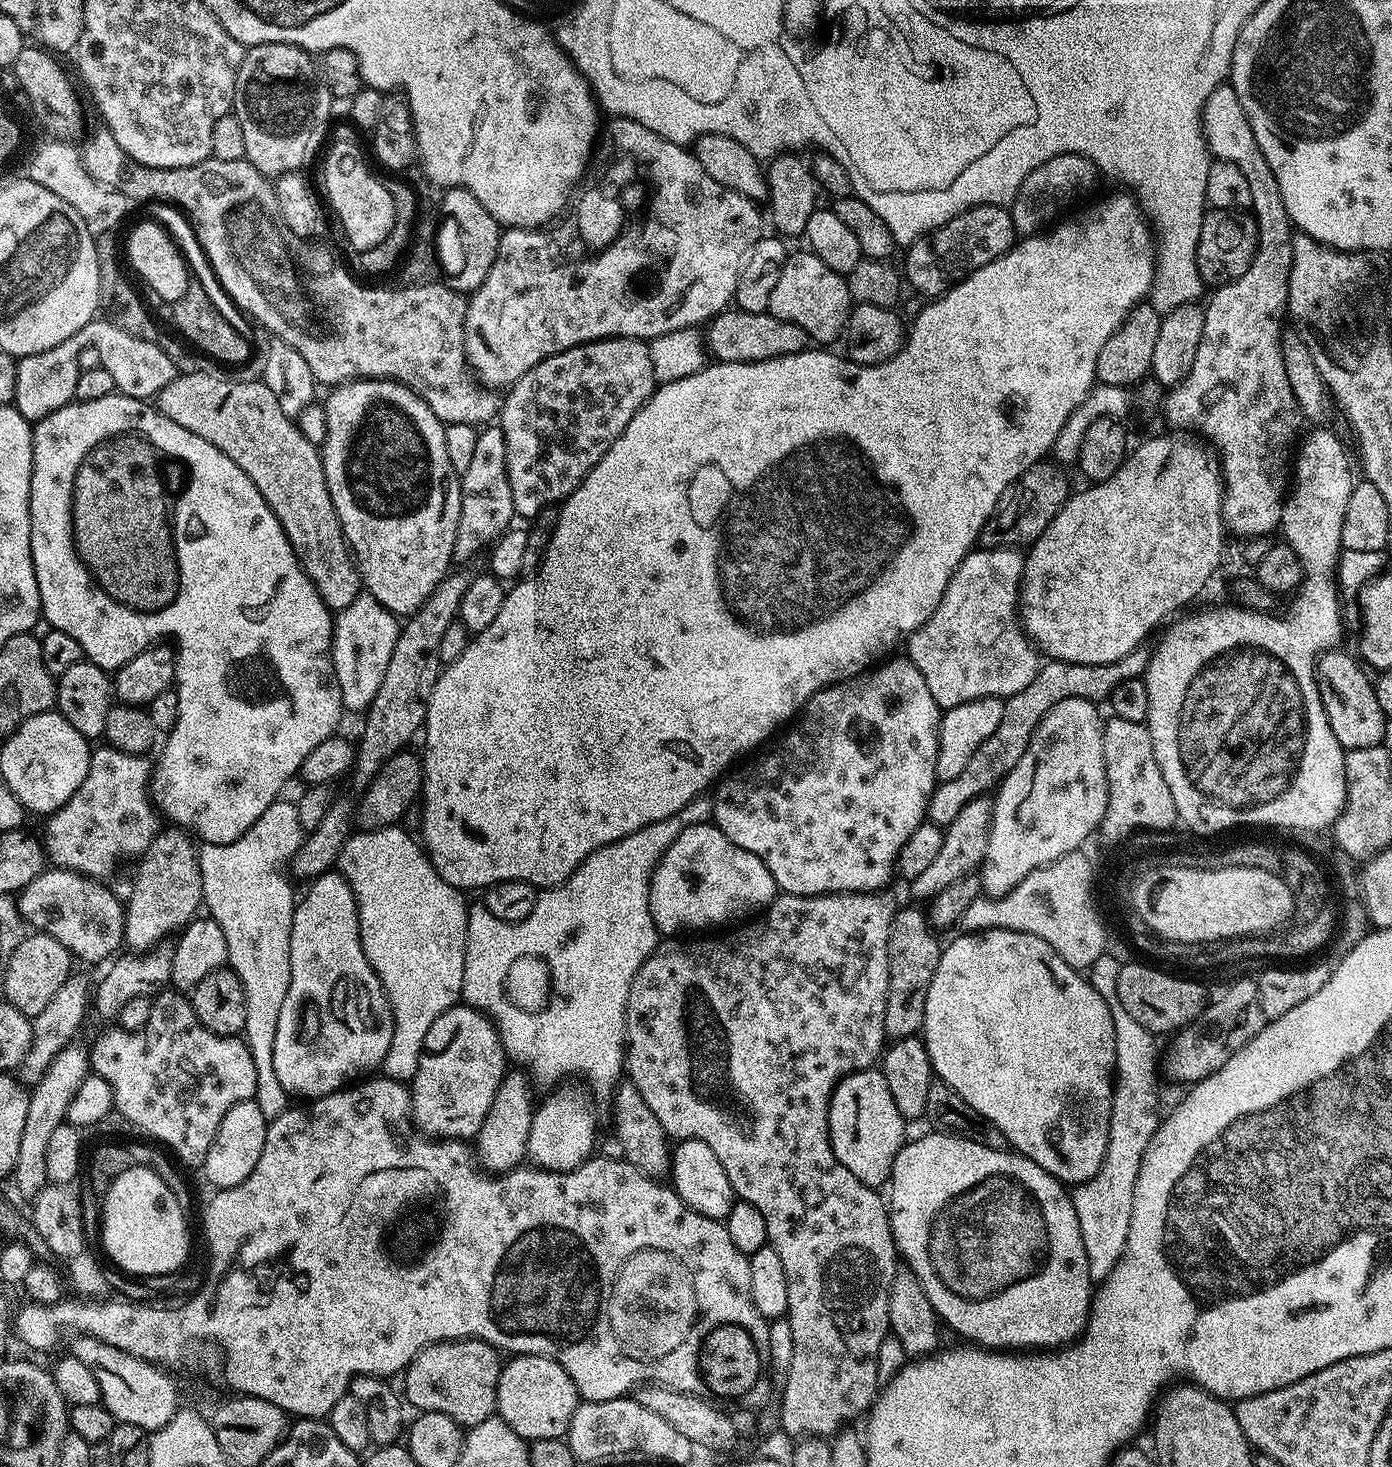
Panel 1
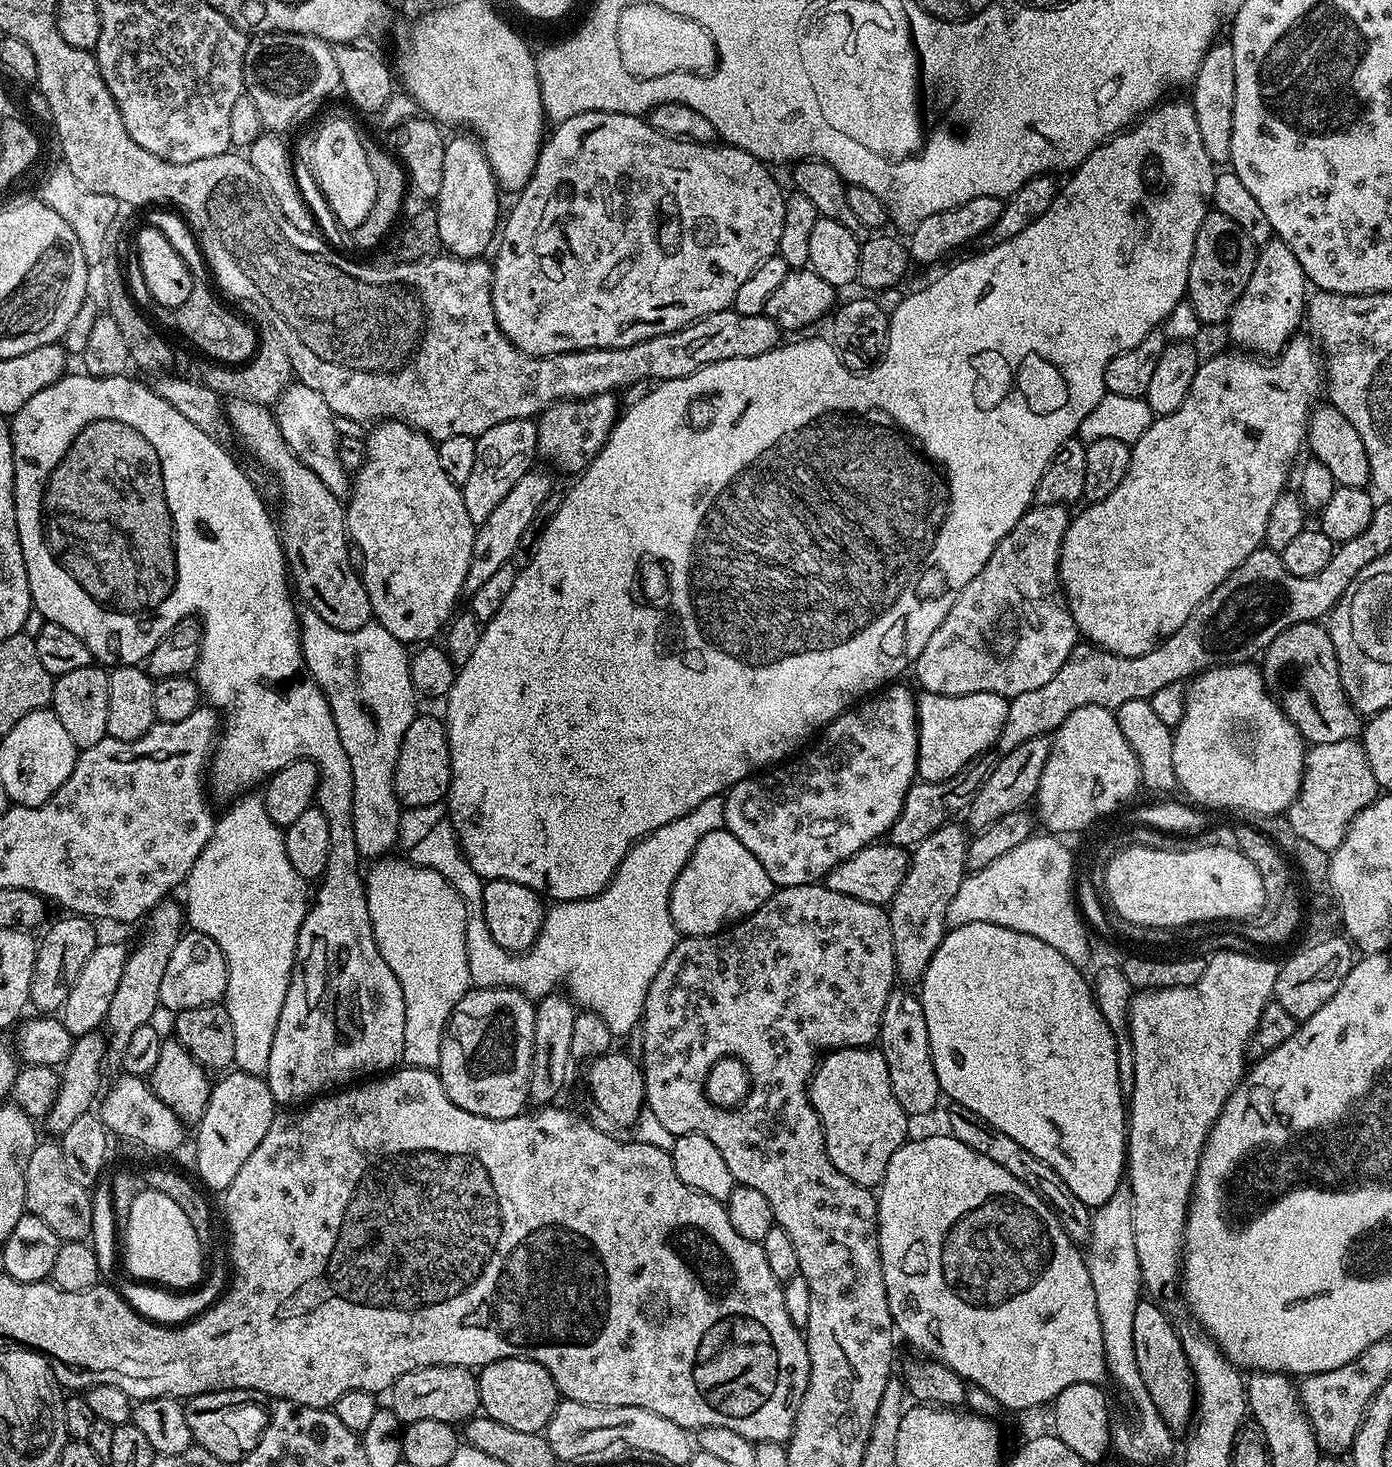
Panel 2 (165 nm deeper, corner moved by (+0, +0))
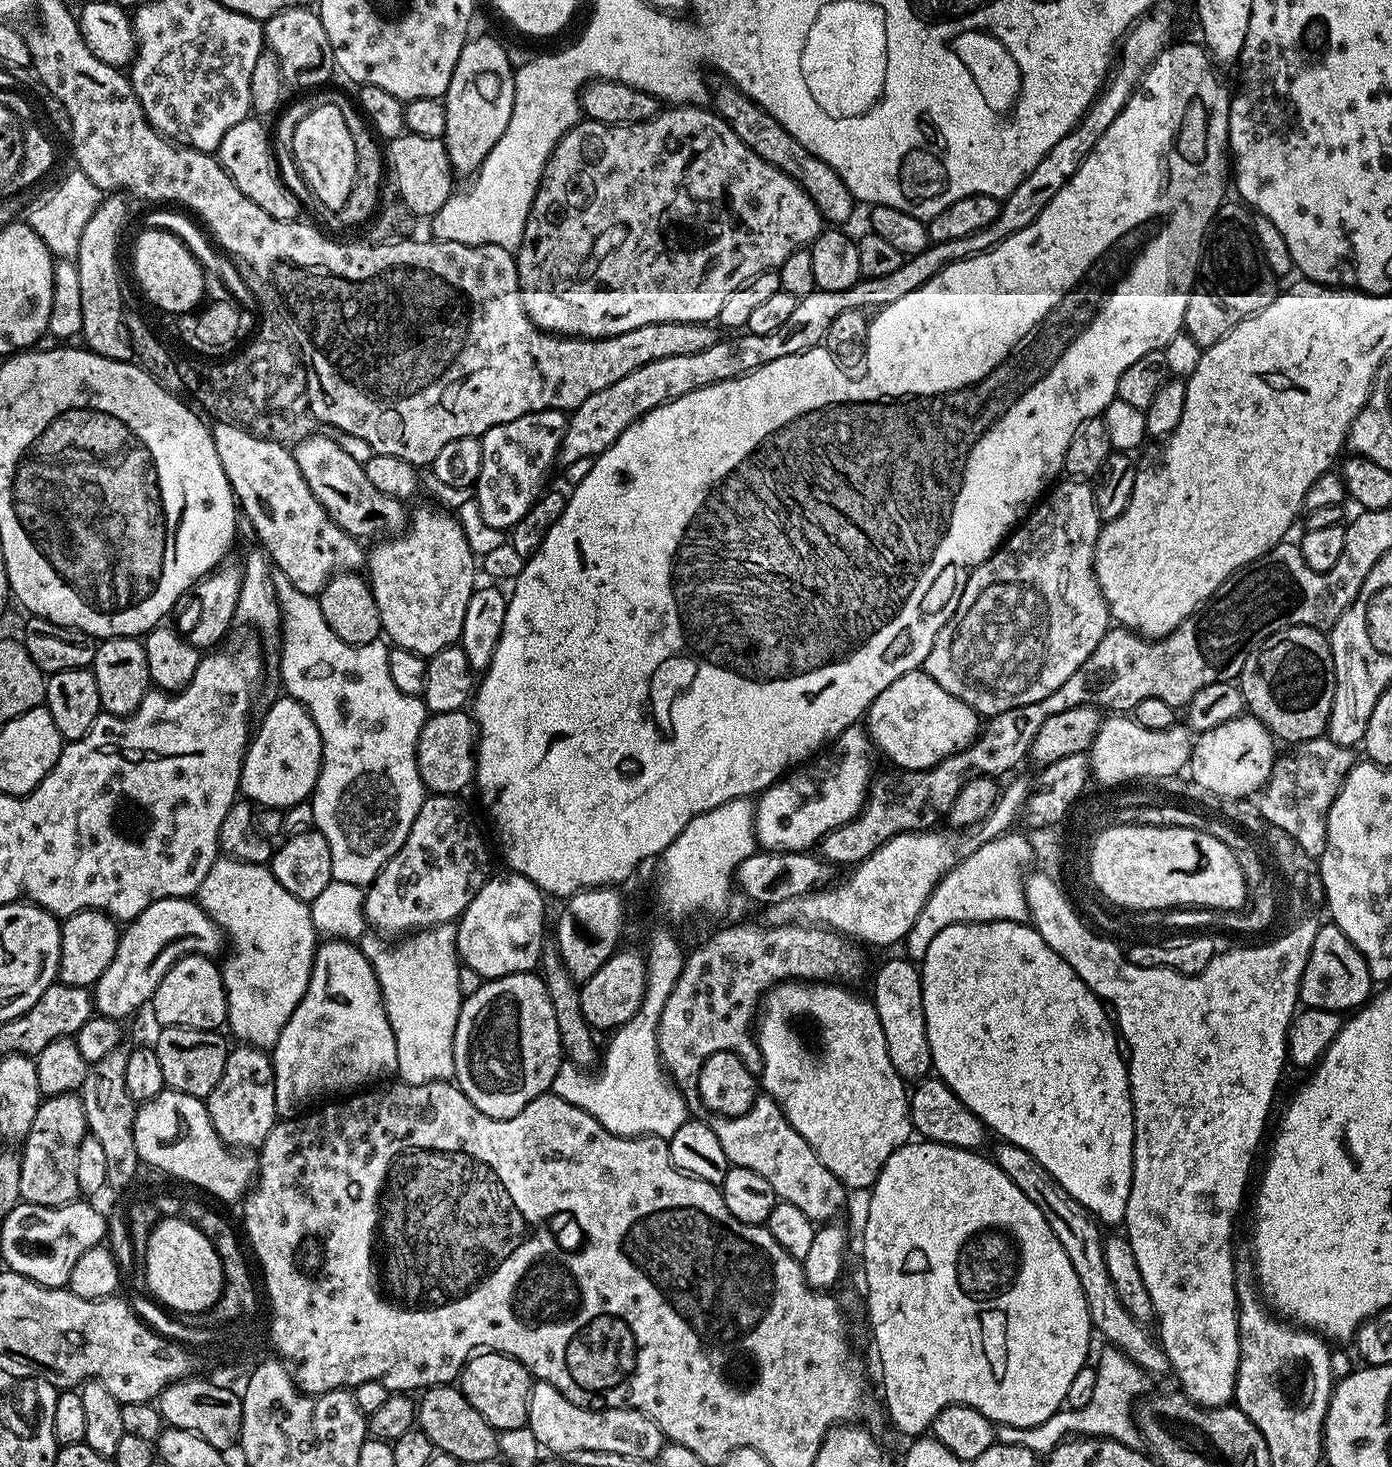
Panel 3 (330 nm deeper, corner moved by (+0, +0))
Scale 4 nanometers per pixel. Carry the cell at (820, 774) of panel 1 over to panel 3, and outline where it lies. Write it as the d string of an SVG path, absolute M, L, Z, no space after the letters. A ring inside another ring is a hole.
M853 726L831 741L819 754L791 769L765 792L759 793L754 800L757 845L765 852L807 852L815 849L828 832L849 824L860 813L864 800L868 797L868 787L874 779L872 756L874 757L874 745L871 736L863 727Z

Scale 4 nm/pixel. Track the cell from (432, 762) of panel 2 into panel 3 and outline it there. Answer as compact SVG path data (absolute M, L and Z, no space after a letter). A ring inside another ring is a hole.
M467 711L459 712L433 712L425 719L422 734L418 734L418 774L422 774L422 782L429 793L438 796L454 796L463 793L463 788L473 783L476 774L476 742L478 729L473 717Z

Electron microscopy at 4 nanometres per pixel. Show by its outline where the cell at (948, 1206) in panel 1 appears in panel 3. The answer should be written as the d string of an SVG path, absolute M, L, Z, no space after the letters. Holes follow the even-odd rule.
M921 1139L920 1144L916 1143L909 1142L903 1144L898 1150L894 1150L894 1154L890 1154L886 1166L882 1166L876 1183L870 1189L872 1197L868 1200L868 1213L864 1216L864 1241L860 1244L860 1256L864 1259L864 1296L868 1299L868 1324L872 1327L872 1340L876 1343L876 1356L880 1359L880 1380L884 1383L883 1407L884 1404L888 1407L888 1416L892 1419L893 1426L902 1435L908 1436L907 1438L923 1437L931 1429L937 1414L946 1410L946 1406L951 1404L970 1406L974 1410L978 1410L978 1414L982 1414L996 1426L1001 1424L1015 1428L1038 1426L1065 1407L1066 1390L1070 1390L1070 1382L1074 1382L1078 1370L1082 1370L1089 1363L1088 1351L1092 1348L1094 1329L1090 1310L1086 1306L1086 1294L1082 1294L1082 1285L1078 1282L1078 1274L1074 1274L1074 1266L1070 1266L1070 1258L1066 1255L1066 1250L1062 1250L1062 1242L1058 1242L1058 1238L1054 1238L1054 1230L1050 1230L1050 1222L1046 1222L1042 1210L1038 1210L1038 1206L1034 1206L1034 1202L1030 1202L1030 1198L1026 1198L1026 1194L1022 1194L1022 1190L1018 1190L1018 1186L1014 1186L1014 1182L1010 1182L1010 1178L1006 1178L1006 1174L1002 1174L1002 1170L996 1165L995 1159L988 1157L987 1160L986 1157L980 1156L984 1154L970 1148L955 1148L945 1144L935 1144L932 1140Z

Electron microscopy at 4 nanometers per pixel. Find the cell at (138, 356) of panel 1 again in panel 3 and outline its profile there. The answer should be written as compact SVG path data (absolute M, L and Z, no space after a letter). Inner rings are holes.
M216 422L211 425L214 438L214 450L218 450L218 462L222 462L222 470L226 470L226 478L232 487L232 493L236 495L236 503L239 511L252 523L256 531L255 539L268 552L268 558L272 561L275 571L286 574L290 582L302 594L310 594L319 597L320 591L330 582L330 578L337 572L359 573L366 564L366 548L363 548L357 537L350 535L314 498L314 490L306 484L306 478L302 478L302 470L298 470L298 462L291 447L285 446L279 440L267 440L261 436L255 436L245 428L239 428L237 424L225 424Z

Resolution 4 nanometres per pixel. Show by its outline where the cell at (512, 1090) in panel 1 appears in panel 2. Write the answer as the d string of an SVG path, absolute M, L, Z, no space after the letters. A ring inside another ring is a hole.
M557 990L536 1004L534 1014L534 1054L532 1055L532 1077L528 1087L528 1099L533 1105L548 1106L564 1088L568 1080L568 1063L573 1063L572 1047L570 1042L574 1039L574 1018L578 1015L577 1005L572 1003L572 997L563 991Z

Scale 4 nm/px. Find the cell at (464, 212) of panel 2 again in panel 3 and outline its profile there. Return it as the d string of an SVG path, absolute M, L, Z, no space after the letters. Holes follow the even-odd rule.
M473 35L462 46L462 54L458 54L458 66L454 66L454 74L450 78L450 86L444 92L442 103L445 108L446 126L443 134L446 154L452 163L453 173L460 172L465 178L471 177L480 168L480 163L494 150L494 142L502 138L502 130L506 130L510 122L510 110L514 110L514 63L508 52L492 36Z

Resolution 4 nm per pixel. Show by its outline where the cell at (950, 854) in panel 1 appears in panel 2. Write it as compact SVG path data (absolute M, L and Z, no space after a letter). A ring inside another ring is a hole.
M1035 736L1022 742L1022 746L1014 746L1014 750L1003 753L999 757L1001 760L996 765L994 763L991 765L984 784L973 794L972 801L968 804L966 817L968 816L969 825L967 824L967 827L973 833L981 832L983 828L998 822L998 818L1011 812L1021 811L1025 806L1031 805L1051 749L1052 741L1048 736Z

